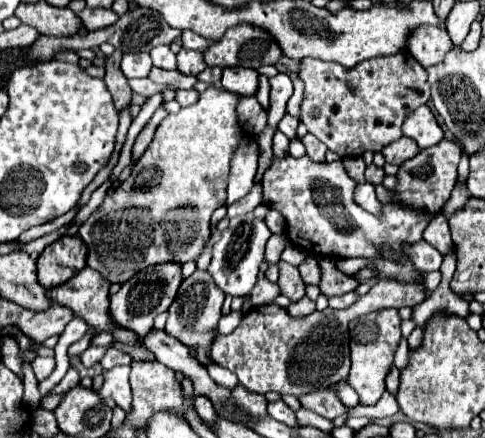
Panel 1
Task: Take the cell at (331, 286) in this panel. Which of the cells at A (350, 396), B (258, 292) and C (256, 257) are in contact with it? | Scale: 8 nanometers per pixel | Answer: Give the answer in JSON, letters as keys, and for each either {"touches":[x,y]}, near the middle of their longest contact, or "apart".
{"A":"apart","B":"apart","C":"apart"}

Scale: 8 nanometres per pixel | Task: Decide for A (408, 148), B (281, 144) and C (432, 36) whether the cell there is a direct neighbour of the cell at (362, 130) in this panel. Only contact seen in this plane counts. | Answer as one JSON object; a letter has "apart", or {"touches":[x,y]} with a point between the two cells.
{"A":{"touches":[391,142]},"B":"apart","C":{"touches":[416,59]}}

